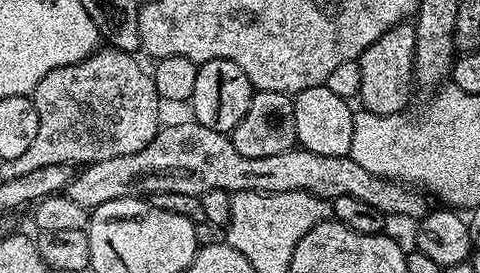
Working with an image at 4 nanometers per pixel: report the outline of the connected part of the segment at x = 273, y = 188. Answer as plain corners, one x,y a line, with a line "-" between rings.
194,119
187,120
181,125
165,124
155,139
134,155
118,155
118,159
102,159
93,165
83,166
68,182
66,196
91,211
114,199
157,193
199,197
206,191
219,189
233,195
302,191
322,197
329,203
338,197
363,199
389,218
419,219
429,212
429,198
421,190
407,183
370,175
366,167
354,163
351,155
314,155
314,151
293,147
282,151
282,155
246,159
246,155
238,155
238,151
234,151
229,134
210,131
210,127
202,127

